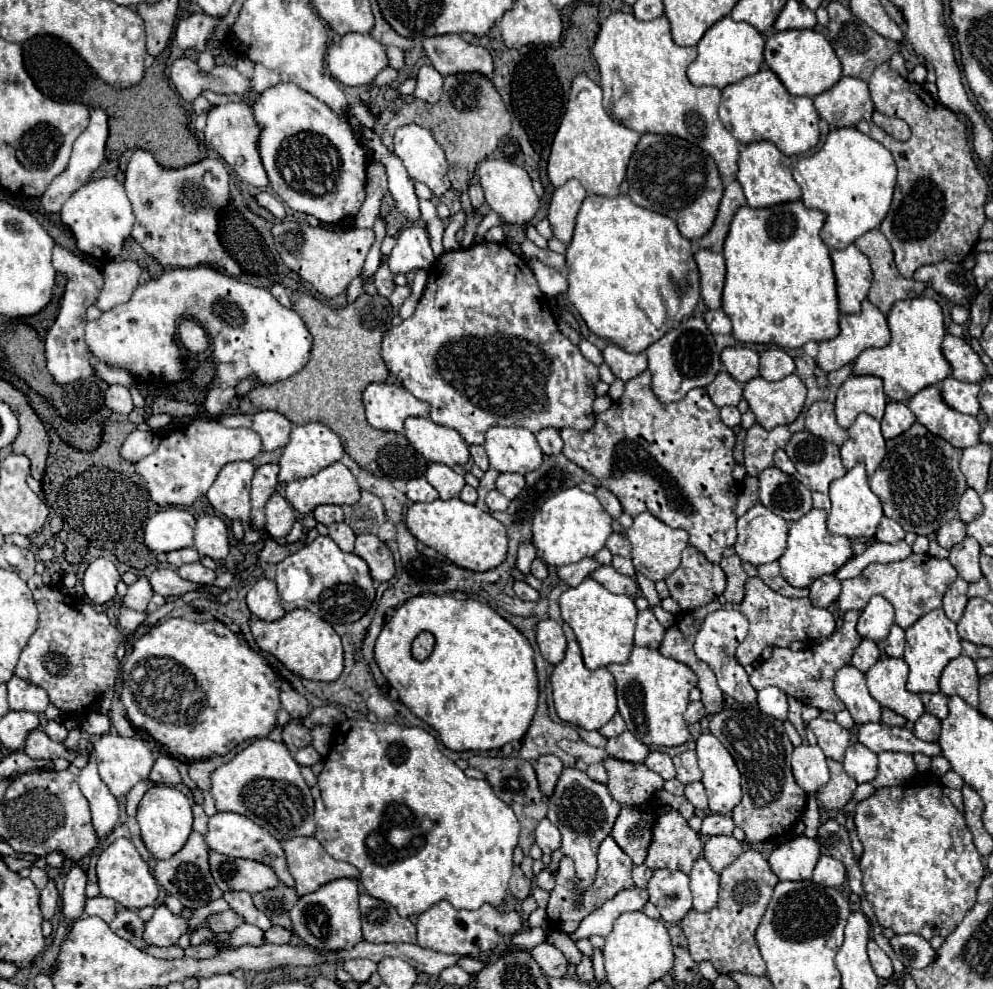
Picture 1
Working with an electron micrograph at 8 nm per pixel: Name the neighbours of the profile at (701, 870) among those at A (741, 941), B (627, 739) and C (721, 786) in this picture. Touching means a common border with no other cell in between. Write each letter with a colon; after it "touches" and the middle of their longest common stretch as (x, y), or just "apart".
A: touches (716, 902)
B: apart
C: apart

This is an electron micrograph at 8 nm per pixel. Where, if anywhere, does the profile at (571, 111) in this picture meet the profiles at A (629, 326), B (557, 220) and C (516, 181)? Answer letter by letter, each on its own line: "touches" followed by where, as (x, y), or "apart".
A: touches (603, 195)
B: touches (577, 180)
C: apart

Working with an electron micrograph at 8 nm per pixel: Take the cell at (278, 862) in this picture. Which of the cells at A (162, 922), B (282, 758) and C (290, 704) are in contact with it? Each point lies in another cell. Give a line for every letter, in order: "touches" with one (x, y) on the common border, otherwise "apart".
A: apart
B: touches (254, 823)
C: apart

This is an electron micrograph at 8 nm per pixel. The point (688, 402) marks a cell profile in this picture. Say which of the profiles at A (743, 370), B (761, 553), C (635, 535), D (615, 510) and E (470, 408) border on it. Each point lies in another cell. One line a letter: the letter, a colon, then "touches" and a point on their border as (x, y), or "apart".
A: apart
B: touches (736, 532)
C: touches (666, 523)
D: touches (614, 495)
E: touches (580, 430)

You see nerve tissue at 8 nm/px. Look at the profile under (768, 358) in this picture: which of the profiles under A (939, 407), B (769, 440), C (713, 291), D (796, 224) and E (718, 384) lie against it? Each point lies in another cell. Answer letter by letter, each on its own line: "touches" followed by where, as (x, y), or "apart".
A: apart
B: apart
C: apart
D: touches (776, 346)
E: apart

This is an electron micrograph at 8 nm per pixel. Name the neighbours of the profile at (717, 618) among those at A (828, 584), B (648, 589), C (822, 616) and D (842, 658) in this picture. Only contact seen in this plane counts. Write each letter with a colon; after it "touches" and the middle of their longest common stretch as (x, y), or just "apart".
A: apart
B: apart
C: touches (744, 638)
D: touches (750, 684)

